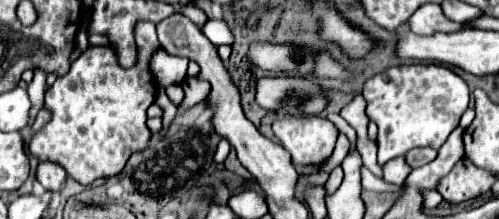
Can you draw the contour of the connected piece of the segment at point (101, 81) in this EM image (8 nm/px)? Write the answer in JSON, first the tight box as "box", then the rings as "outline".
{"box":[29,23,161,185],"outline":[[[137,23],[135,41],[139,47],[139,61],[135,67],[123,69],[111,45],[91,45],[85,53],[81,53],[73,61],[69,73],[57,79],[53,87],[49,87],[45,93],[45,109],[51,111],[51,119],[43,125],[43,129],[39,129],[33,135],[29,149],[37,159],[55,161],[61,167],[65,167],[65,171],[81,185],[91,185],[95,179],[103,179],[103,177],[107,179],[121,173],[121,169],[125,167],[125,163],[133,153],[149,147],[151,131],[145,125],[147,121],[145,111],[155,101],[155,93],[157,93],[157,81],[153,81],[153,75],[149,73],[149,57],[157,47],[161,47],[161,43],[157,41],[155,25]]]}

